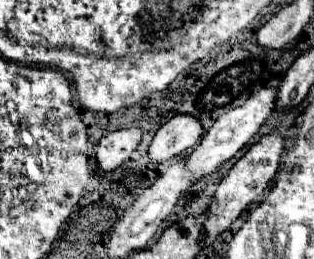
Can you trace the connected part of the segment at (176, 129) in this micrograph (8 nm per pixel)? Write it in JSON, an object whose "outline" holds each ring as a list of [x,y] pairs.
{"outline":[[[176,114],[166,124],[160,126],[150,144],[150,162],[160,164],[162,160],[182,154],[196,146],[202,138],[202,122],[192,114]]]}

